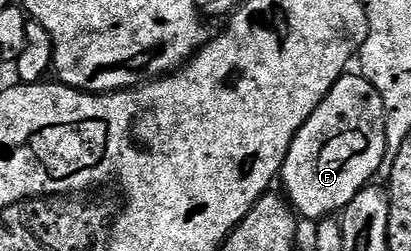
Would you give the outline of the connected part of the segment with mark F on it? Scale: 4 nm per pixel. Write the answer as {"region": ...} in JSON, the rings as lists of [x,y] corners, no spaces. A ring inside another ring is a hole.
{"region":[[[340,77],[323,99],[323,103],[319,103],[311,119],[307,119],[307,123],[293,136],[289,153],[285,156],[285,166],[279,174],[280,184],[285,184],[284,196],[294,210],[304,220],[306,217],[310,223],[332,218],[340,214],[341,210],[347,207],[347,203],[351,203],[351,199],[355,199],[355,195],[359,195],[359,191],[376,178],[384,154],[385,108],[379,91],[371,87],[366,77]]]}

